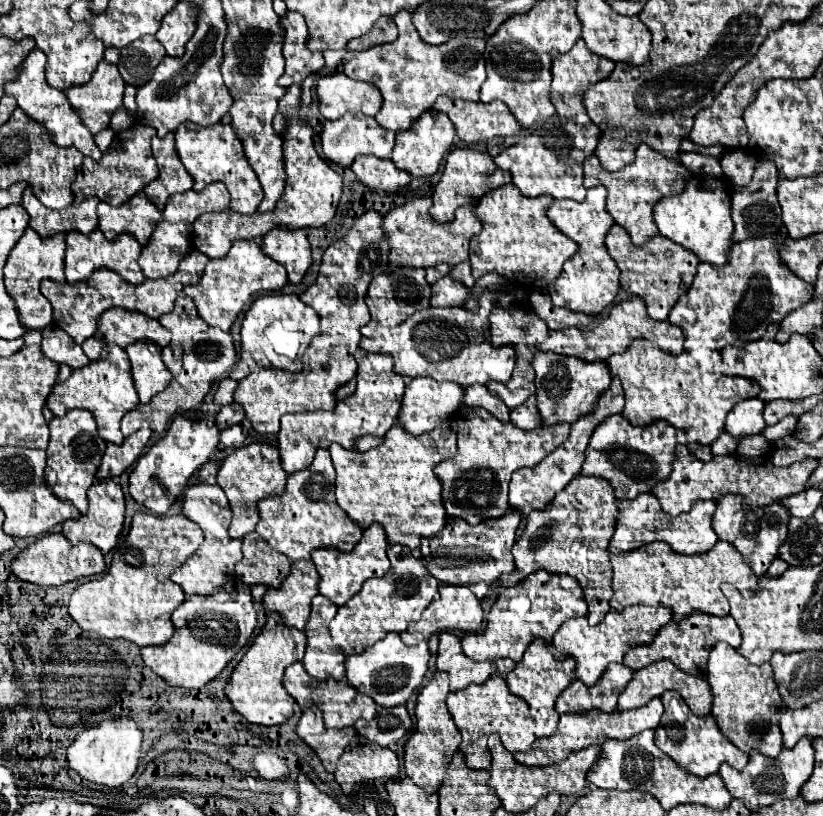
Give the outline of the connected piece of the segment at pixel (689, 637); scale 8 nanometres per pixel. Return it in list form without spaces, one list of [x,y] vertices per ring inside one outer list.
[[[696,612],[688,618],[684,618],[680,624],[676,624],[674,620],[668,622],[664,628],[660,628],[660,632],[656,634],[656,640],[648,646],[648,648],[632,648],[632,652],[628,652],[628,656],[624,656],[624,666],[636,670],[646,668],[648,664],[658,660],[670,660],[674,662],[676,668],[680,668],[682,672],[694,674],[694,676],[706,676],[706,662],[708,662],[708,654],[710,650],[716,646],[716,642],[728,642],[733,648],[740,646],[740,630],[736,626],[736,622],[732,620],[732,616],[708,616],[702,612]]]

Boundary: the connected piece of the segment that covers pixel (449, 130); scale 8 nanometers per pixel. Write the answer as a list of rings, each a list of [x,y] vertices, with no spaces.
[[[424,112],[424,116],[420,116],[420,120],[410,130],[396,132],[396,146],[392,150],[392,162],[396,164],[396,168],[408,172],[414,178],[430,178],[438,172],[438,166],[444,154],[452,148],[454,136],[456,136],[456,130],[446,120],[446,116],[436,116],[436,120],[432,120],[430,112]]]

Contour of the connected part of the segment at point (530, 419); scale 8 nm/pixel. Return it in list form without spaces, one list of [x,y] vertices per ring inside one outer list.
[[[536,396],[526,400],[520,408],[514,408],[510,412],[510,422],[522,430],[534,430],[540,426],[540,414],[536,408]]]

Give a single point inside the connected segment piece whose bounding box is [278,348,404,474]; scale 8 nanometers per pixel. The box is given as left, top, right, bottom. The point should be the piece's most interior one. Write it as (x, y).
(372, 409)

